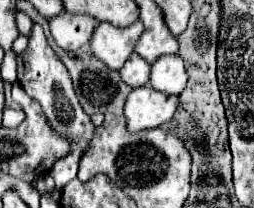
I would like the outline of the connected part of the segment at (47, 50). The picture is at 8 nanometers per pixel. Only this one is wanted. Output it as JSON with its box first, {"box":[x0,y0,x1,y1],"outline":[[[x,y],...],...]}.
{"box":[18,24,96,190],"outline":[[[34,24],[34,28],[32,28],[32,36],[28,40],[28,48],[20,56],[20,62],[22,64],[18,64],[18,82],[22,84],[26,94],[30,98],[34,98],[42,106],[42,110],[46,114],[46,120],[48,120],[50,126],[54,126],[56,134],[60,134],[68,142],[72,142],[72,152],[66,154],[64,158],[57,160],[49,171],[55,182],[55,188],[62,190],[70,180],[74,180],[77,177],[80,158],[84,156],[84,150],[88,148],[96,128],[94,128],[94,124],[90,122],[90,116],[82,110],[78,98],[76,98],[76,92],[74,92],[72,80],[68,76],[68,70],[58,60],[54,50],[48,46],[46,36],[44,36],[44,32],[42,32],[42,28],[38,24]]]}

